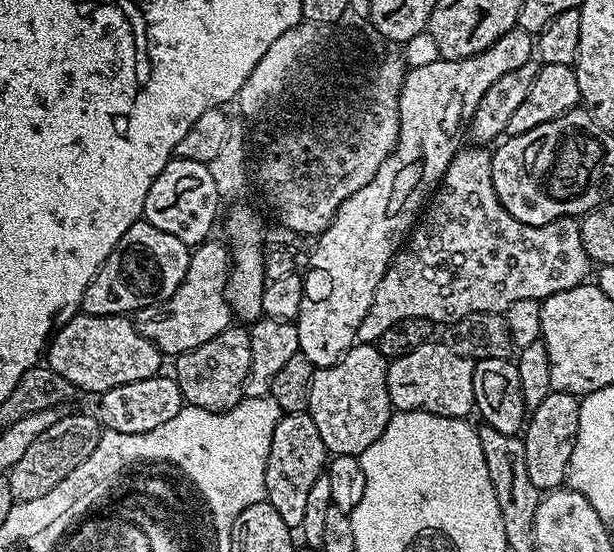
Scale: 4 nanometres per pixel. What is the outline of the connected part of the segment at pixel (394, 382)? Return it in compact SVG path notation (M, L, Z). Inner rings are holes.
M430 341L392 360L387 369L387 393L397 411L426 411L439 417L465 419L475 411L474 360L451 353L444 342Z

